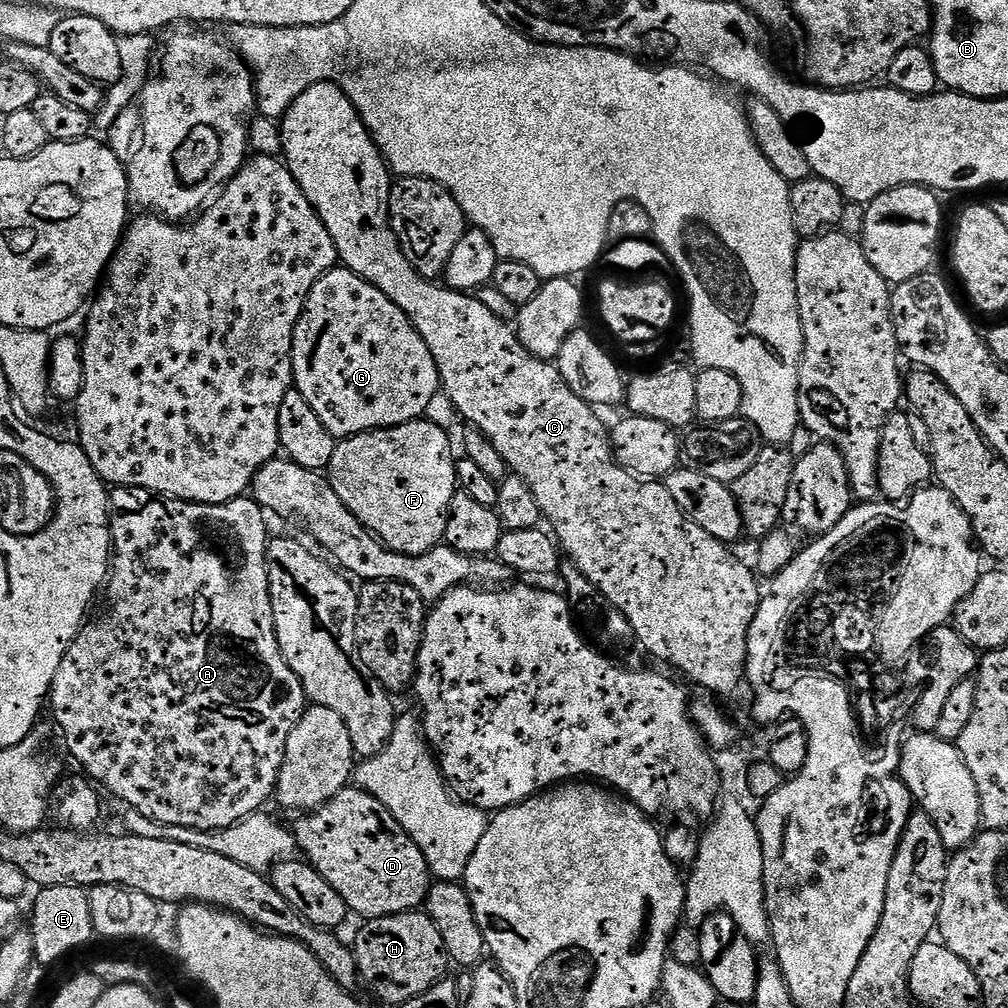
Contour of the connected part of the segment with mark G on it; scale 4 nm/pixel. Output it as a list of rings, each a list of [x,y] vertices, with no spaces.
[[[343,266],[329,270],[322,278],[318,278],[318,282],[310,290],[308,301],[304,304],[304,312],[296,324],[292,339],[292,382],[295,391],[300,392],[302,398],[306,398],[306,402],[310,402],[310,406],[314,410],[314,414],[318,414],[322,426],[326,426],[330,435],[337,438],[357,436],[363,432],[374,432],[377,428],[393,428],[411,420],[421,419],[425,415],[430,400],[442,388],[438,366],[434,362],[434,354],[430,354],[430,346],[426,346],[426,342],[422,342],[418,330],[410,322],[407,314],[394,302],[390,302],[390,298],[386,298],[386,294],[382,294],[382,290],[378,290],[373,284],[366,282],[361,276]]]

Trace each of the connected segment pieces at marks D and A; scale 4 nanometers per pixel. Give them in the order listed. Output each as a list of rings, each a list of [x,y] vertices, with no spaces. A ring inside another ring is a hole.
[[[349,786],[343,788],[334,798],[330,798],[320,808],[313,808],[294,825],[294,833],[303,859],[342,894],[349,909],[360,918],[377,920],[383,916],[393,916],[419,909],[425,903],[430,887],[428,863],[422,850],[398,826],[394,814],[378,802],[378,798],[363,792],[361,788]]]
[[[116,486],[111,489],[110,523],[112,525],[112,546],[114,555],[110,561],[110,571],[106,581],[106,587],[102,592],[102,596],[105,596],[104,609],[102,609],[96,617],[93,615],[91,619],[81,627],[79,634],[74,638],[74,642],[66,650],[66,654],[58,666],[58,674],[54,674],[54,682],[52,683],[52,691],[50,693],[50,708],[52,704],[52,712],[56,715],[56,724],[64,731],[64,744],[68,747],[69,754],[72,755],[78,763],[84,764],[85,770],[89,772],[87,775],[91,777],[93,781],[98,780],[100,783],[105,784],[105,786],[121,800],[122,805],[133,808],[139,812],[139,814],[144,815],[148,819],[152,819],[156,823],[214,832],[218,831],[220,828],[230,827],[232,824],[246,819],[246,817],[252,813],[261,811],[261,809],[265,807],[263,804],[266,803],[268,799],[270,801],[273,799],[274,789],[280,777],[282,762],[284,761],[284,747],[290,738],[290,734],[294,730],[294,726],[299,722],[301,716],[304,715],[306,707],[304,687],[298,678],[298,674],[294,674],[294,670],[286,662],[286,658],[282,654],[280,643],[276,637],[276,623],[274,622],[272,595],[270,594],[270,578],[268,577],[268,541],[270,539],[270,533],[268,533],[267,518],[269,519],[265,509],[261,508],[260,505],[251,498],[231,500],[225,504],[195,504],[193,500],[176,500],[172,496],[162,496],[150,490],[146,490],[145,488],[121,488]]]

